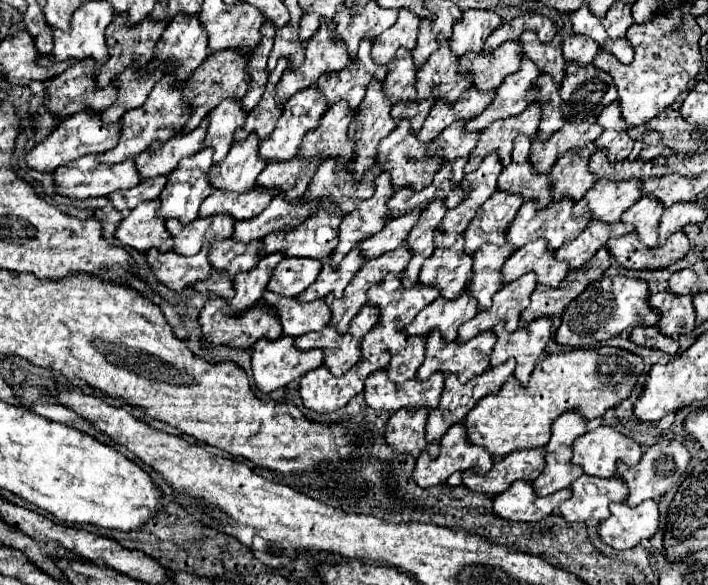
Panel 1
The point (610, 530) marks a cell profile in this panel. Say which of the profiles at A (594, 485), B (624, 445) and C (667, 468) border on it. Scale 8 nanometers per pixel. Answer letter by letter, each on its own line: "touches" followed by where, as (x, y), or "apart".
A: touches (609, 509)
B: apart
C: touches (640, 502)

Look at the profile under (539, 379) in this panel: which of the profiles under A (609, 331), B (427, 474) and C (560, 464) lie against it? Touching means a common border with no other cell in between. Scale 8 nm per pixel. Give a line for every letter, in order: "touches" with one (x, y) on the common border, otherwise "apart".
A: touches (585, 346)
B: touches (475, 443)
C: touches (562, 413)

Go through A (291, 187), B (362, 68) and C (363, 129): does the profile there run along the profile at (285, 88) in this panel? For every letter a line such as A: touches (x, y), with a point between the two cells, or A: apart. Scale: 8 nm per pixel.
A: apart
B: touches (335, 70)
C: apart

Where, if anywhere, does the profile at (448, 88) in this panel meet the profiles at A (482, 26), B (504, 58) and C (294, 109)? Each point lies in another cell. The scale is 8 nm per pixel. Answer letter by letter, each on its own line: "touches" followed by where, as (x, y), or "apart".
A: touches (452, 50)
B: touches (465, 72)
C: apart

